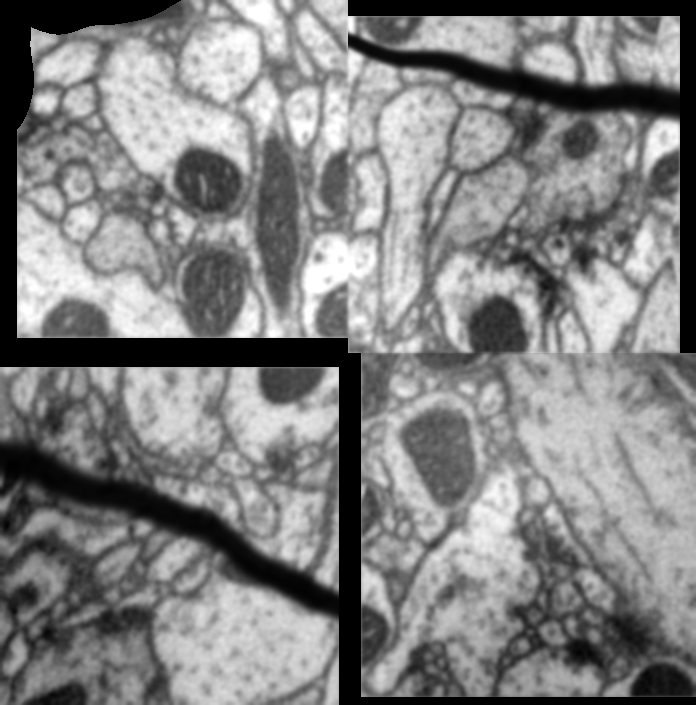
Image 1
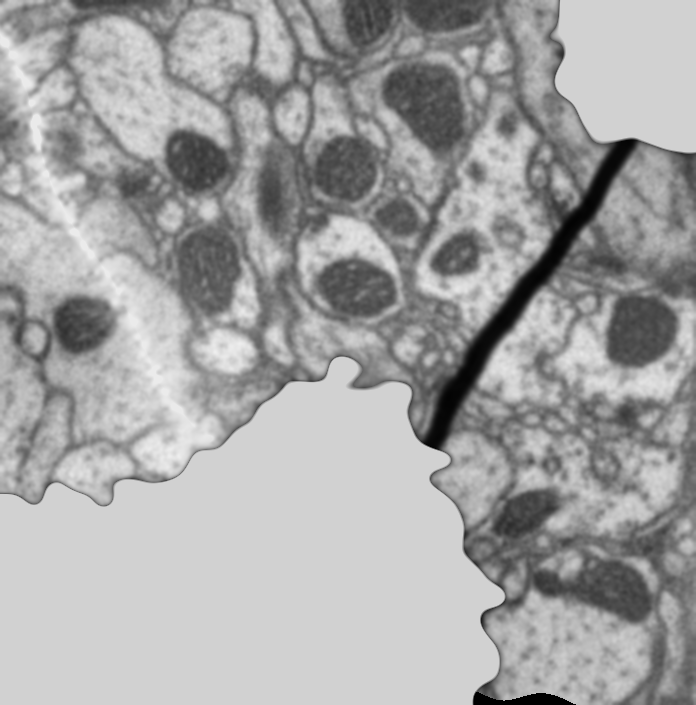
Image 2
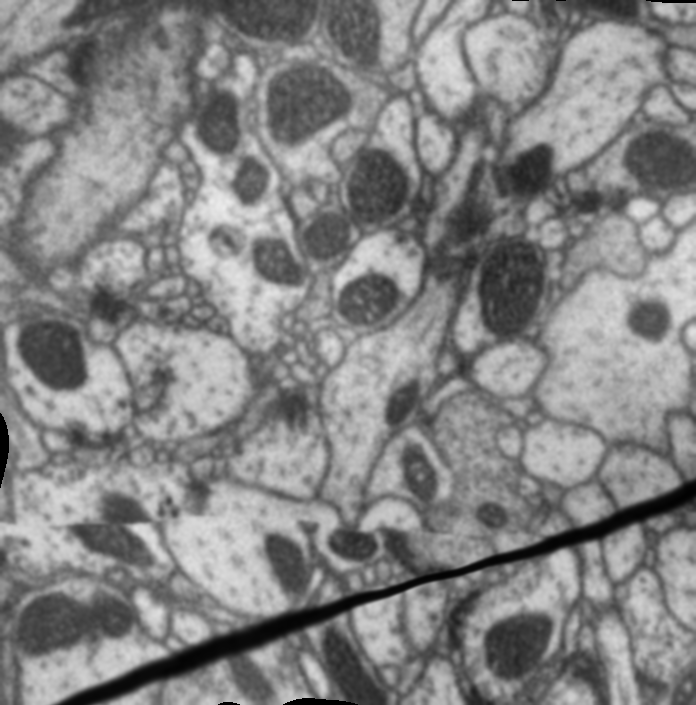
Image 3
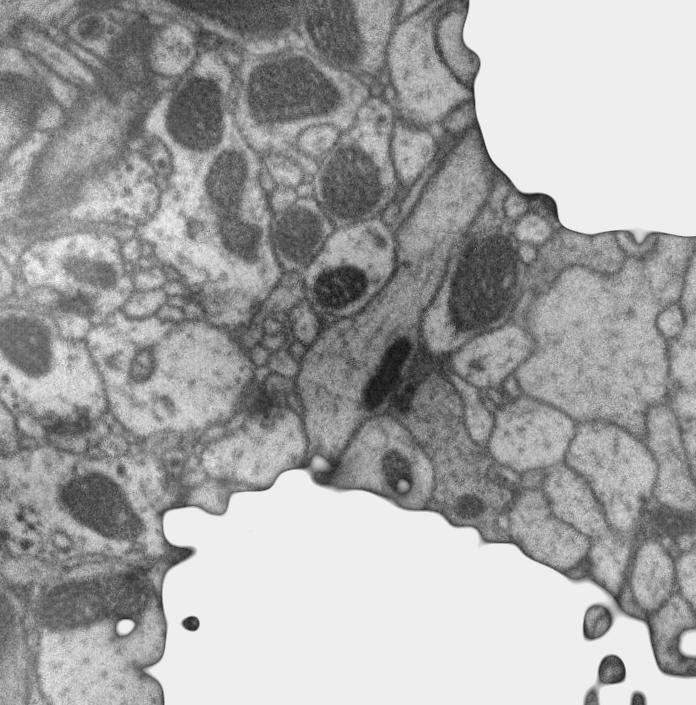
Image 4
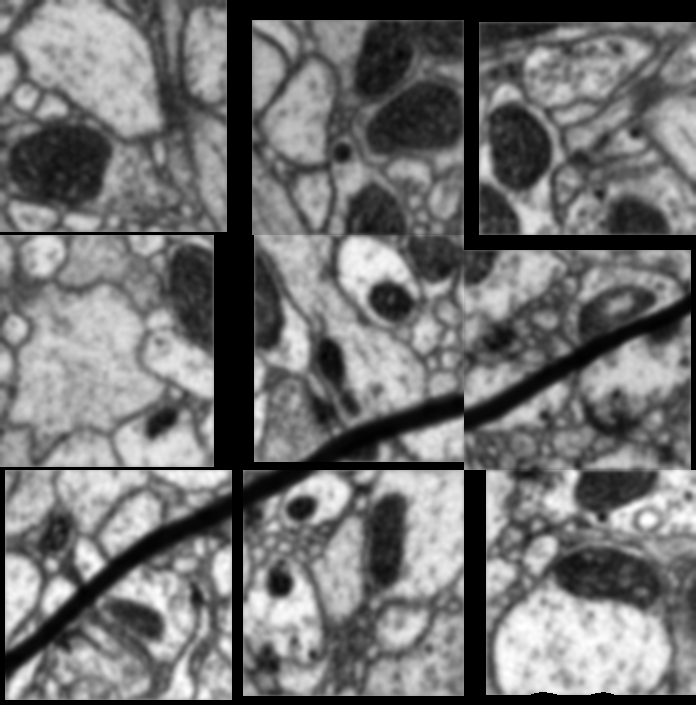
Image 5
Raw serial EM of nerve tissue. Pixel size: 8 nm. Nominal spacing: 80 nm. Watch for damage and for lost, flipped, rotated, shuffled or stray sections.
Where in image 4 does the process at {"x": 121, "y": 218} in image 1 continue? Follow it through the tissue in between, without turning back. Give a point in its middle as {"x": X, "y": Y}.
{"x": 590, "y": 242}

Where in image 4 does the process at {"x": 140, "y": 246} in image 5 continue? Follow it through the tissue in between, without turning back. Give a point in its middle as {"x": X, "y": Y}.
{"x": 531, "y": 228}

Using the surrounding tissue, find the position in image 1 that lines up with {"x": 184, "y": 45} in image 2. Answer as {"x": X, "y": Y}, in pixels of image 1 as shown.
{"x": 196, "y": 57}

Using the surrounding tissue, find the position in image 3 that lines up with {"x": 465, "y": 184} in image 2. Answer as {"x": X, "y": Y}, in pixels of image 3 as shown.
{"x": 265, "y": 193}

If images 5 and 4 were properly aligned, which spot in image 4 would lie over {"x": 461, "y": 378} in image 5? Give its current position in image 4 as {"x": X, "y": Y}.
{"x": 271, "y": 358}

